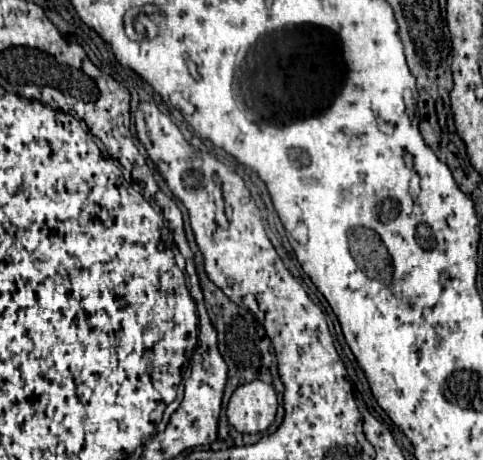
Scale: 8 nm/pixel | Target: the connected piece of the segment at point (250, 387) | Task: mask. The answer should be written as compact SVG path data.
M252 381L240 385L228 401L228 421L240 433L262 433L276 419L278 399L272 385Z

